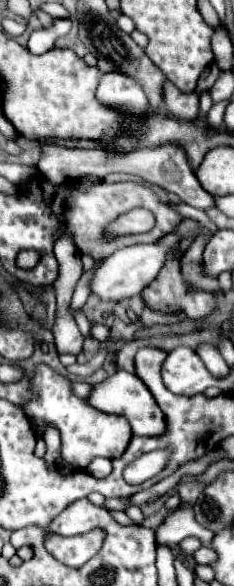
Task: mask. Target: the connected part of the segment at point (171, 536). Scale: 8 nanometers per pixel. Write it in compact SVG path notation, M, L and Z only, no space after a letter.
M182 504L180 510L170 512L156 532L160 544L180 542L186 536L198 536L204 546L210 546L210 540L214 536L210 534L210 530L204 530L204 526L198 526L198 522L194 522L194 511L190 504Z

